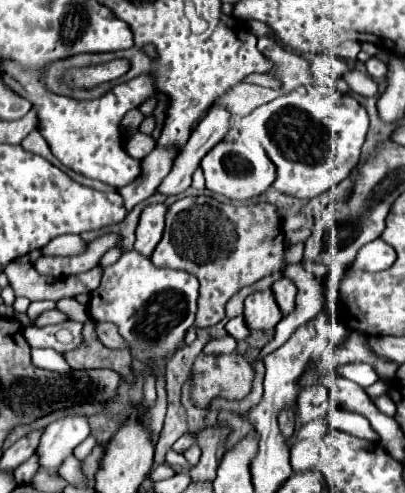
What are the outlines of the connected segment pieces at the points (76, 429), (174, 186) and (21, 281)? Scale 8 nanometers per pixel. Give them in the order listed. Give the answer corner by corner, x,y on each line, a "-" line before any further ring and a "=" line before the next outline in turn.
65,416
49,424
43,432
41,444
37,448
39,464
49,474
55,474
59,464
73,454
73,448
89,436
89,424
85,416
=
213,106
175,158
169,176
159,186
159,192
165,196
185,192
191,186
191,176
199,168
203,156
221,142
223,132
227,132
227,124
231,124
231,120
235,120
233,114
221,106
=
11,262
5,266
5,274
15,290
15,296
25,296
29,300
55,300
57,302
61,298
73,298
77,294
91,294
101,282
103,268
97,266
89,272
55,280
51,276
41,276
39,272
35,272
31,264

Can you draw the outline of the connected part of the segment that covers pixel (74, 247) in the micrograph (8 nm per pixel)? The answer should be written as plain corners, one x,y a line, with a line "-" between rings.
63,234
63,236
57,236
53,242
49,242
47,246
43,246
41,252
47,256
73,256
83,252
83,248
85,248
85,242
77,234

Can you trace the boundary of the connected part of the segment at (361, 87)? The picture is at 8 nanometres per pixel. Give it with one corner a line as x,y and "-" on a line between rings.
351,70
345,76
345,82
351,86
353,92
357,92
361,96
367,96
369,98
369,96
375,96
377,94
377,84
371,78
367,78
365,74
357,72
357,70

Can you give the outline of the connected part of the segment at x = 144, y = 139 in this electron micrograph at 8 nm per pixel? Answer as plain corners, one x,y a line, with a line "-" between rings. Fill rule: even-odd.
135,132
133,136
129,136
125,140
125,152
131,158
137,158
137,160
141,160
143,156
147,156
147,152
151,152
153,146
155,146
153,138
149,134
143,134
143,132

